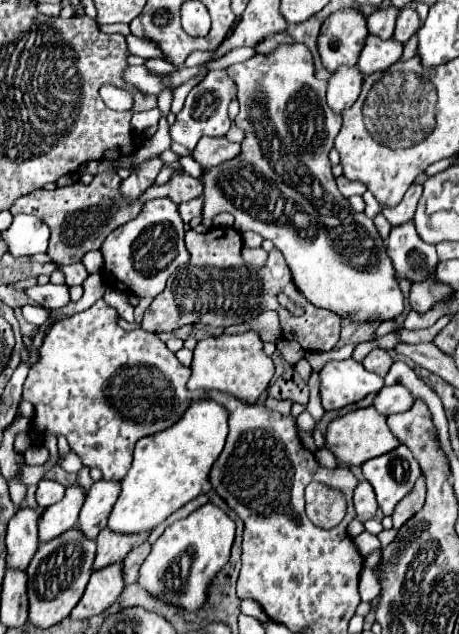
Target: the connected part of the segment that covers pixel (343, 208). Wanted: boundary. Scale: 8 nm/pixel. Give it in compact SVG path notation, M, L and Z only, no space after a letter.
M301 43L281 45L271 55L257 53L245 63L235 63L235 67L229 67L227 73L237 85L237 97L241 103L235 125L245 129L247 137L241 143L243 151L239 157L203 173L203 225L211 227L211 219L215 215L231 213L239 233L255 231L263 239L273 241L273 245L283 253L295 285L315 307L329 309L339 317L355 315L351 317L355 323L391 321L399 317L405 309L405 303L393 263L387 255L385 241L381 239L379 231L375 239L373 219L369 219L365 213L353 211L349 201L335 185L327 155L333 147L335 135L341 129L341 115L327 107L325 81L315 77L315 65L309 47Z

